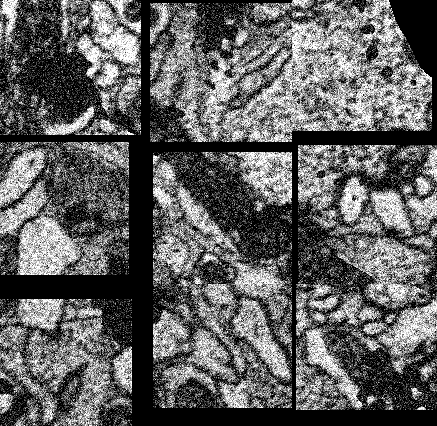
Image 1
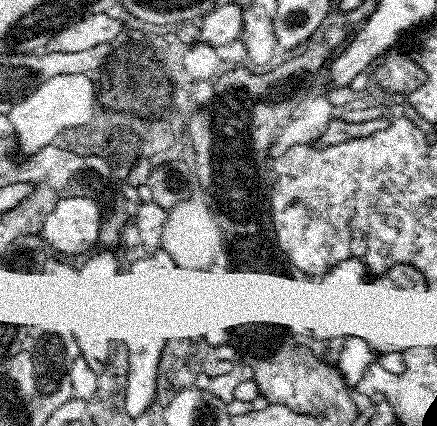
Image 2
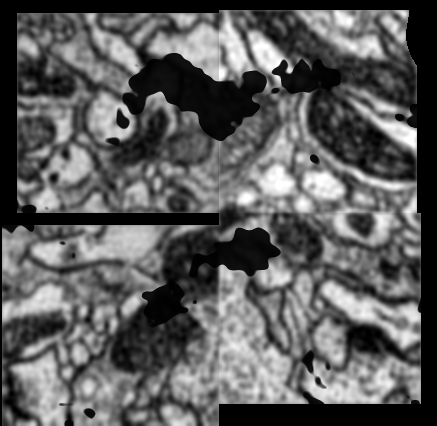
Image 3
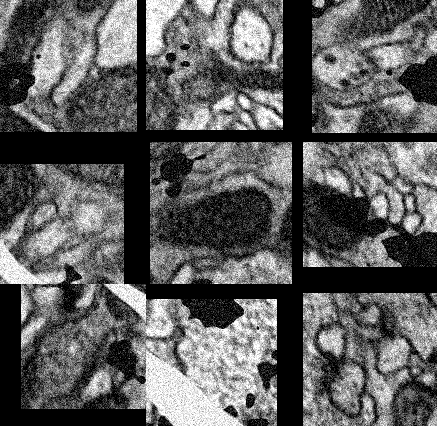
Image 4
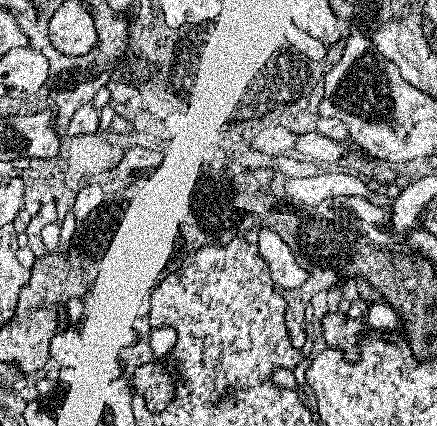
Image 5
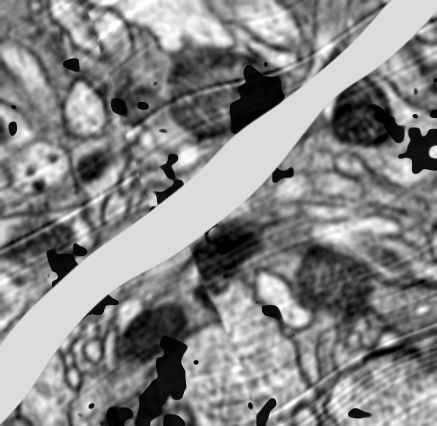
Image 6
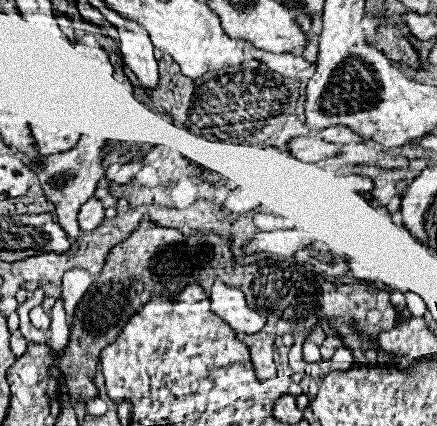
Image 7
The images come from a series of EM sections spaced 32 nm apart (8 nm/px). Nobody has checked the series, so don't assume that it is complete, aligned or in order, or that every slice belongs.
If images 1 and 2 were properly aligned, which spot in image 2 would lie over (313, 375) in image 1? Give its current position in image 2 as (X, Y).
(159, 424)

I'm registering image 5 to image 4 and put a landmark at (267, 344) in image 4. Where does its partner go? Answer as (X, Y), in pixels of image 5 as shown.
(204, 328)

